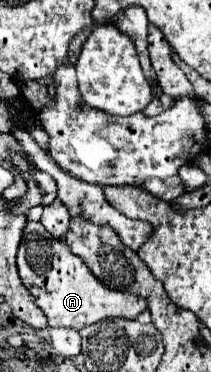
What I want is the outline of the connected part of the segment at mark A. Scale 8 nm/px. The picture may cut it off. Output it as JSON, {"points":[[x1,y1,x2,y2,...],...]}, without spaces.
{"points":[[27,223,19,245,17,269,23,285,35,297,37,307,41,307,41,311,47,315,49,327,79,331,109,317,137,319,137,315,147,309,147,301,139,295,113,291,109,287,105,289,105,285,91,275,85,263,77,259,69,247,65,247,65,241,53,239,41,223]]}

